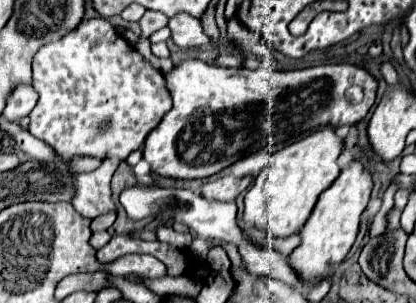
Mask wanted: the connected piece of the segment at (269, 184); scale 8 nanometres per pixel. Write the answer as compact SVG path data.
M331 126L319 128L315 132L311 132L307 138L301 138L289 146L285 146L279 152L273 152L271 162L259 172L259 176L255 178L255 184L249 188L249 192L245 194L245 222L251 222L253 226L261 226L265 230L269 230L271 236L275 238L287 238L295 232L299 232L303 228L303 224L307 222L319 194L323 190L327 190L333 180L339 176L339 166L337 166L337 158L343 150L343 140L335 134L335 130Z

